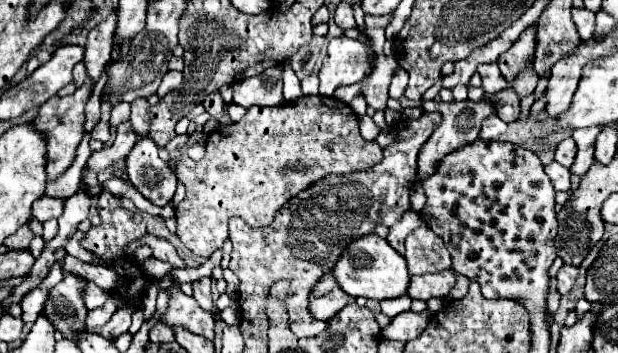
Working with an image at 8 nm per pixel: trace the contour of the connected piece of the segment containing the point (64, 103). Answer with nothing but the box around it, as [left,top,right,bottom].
[34,78,92,182]

